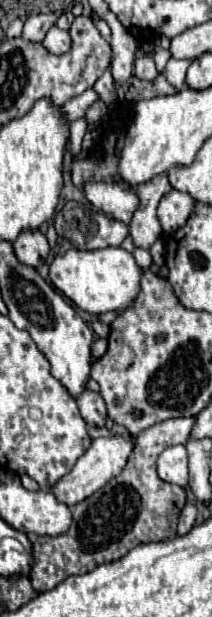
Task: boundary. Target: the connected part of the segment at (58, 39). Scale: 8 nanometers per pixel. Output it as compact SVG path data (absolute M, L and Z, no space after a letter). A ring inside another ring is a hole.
M51 26L47 36L41 42L51 54L65 54L71 48L71 36L65 30L59 30L57 26Z

